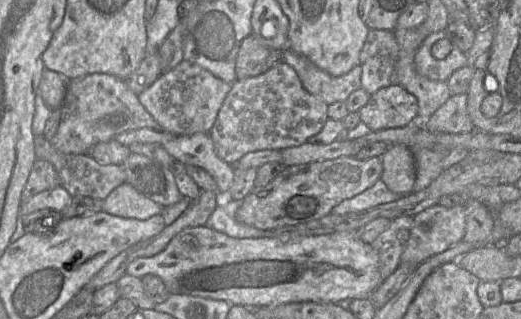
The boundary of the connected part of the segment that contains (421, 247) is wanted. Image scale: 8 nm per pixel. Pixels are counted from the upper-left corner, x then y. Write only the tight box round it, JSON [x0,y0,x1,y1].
[400,204,466,266]

